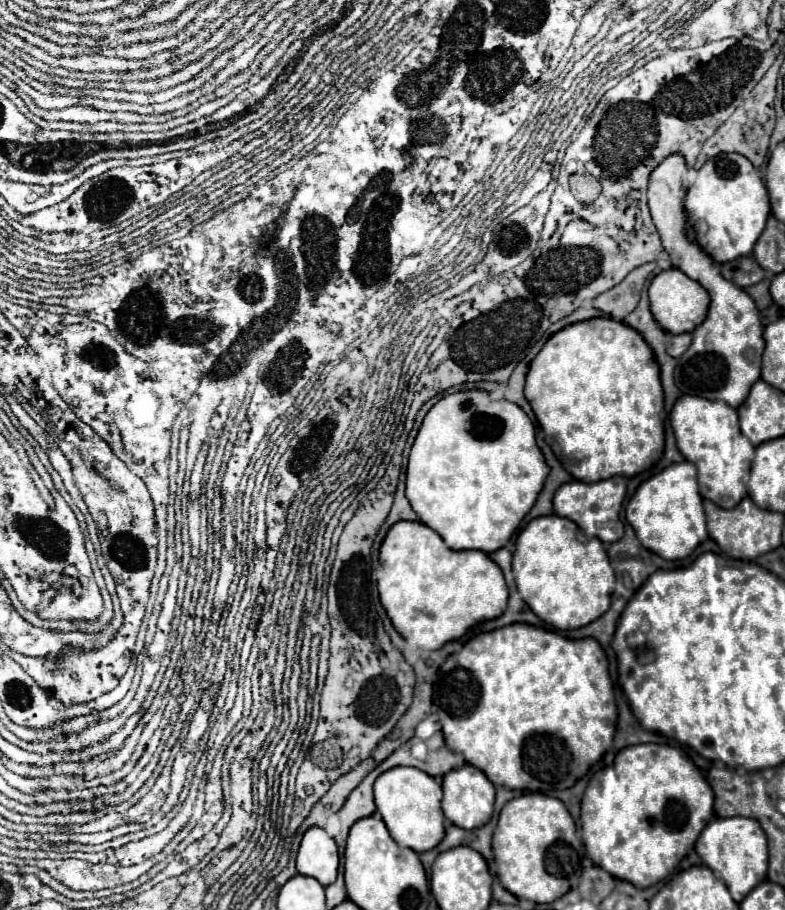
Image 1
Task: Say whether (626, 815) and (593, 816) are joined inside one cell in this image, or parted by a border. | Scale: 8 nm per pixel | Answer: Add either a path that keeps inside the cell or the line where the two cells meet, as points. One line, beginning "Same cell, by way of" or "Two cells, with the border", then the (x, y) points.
Same cell, by way of (598, 817)

